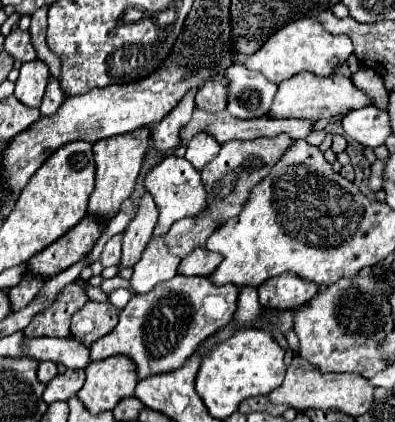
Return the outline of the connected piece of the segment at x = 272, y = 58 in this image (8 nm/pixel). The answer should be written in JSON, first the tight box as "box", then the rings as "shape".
{"box":[246,18,352,84],"shape":[[[304,18],[304,20],[292,22],[292,24],[284,26],[280,32],[276,32],[264,44],[264,48],[260,48],[260,52],[252,54],[246,60],[246,68],[262,72],[274,84],[280,84],[282,80],[288,80],[302,70],[326,78],[326,76],[332,76],[336,66],[346,62],[350,54],[352,54],[352,40],[348,36],[344,36],[344,34],[332,36],[318,24],[316,18]]]}

